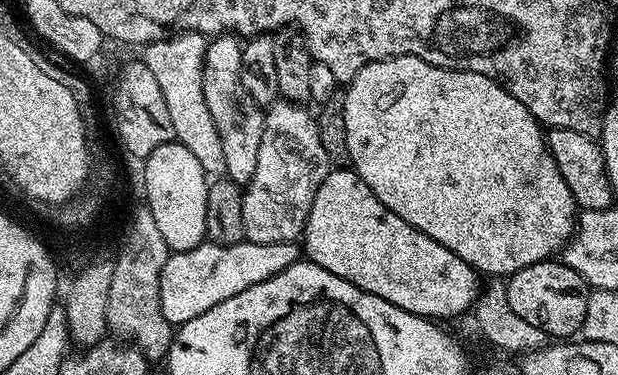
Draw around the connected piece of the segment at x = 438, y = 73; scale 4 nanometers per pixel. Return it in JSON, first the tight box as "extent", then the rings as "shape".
{"extent":[344,57,576,274],"shape":[[[390,57],[386,61],[368,63],[350,80],[345,89],[344,123],[348,130],[349,164],[354,172],[360,175],[360,179],[364,179],[364,183],[368,183],[368,187],[376,195],[376,199],[384,203],[384,207],[396,211],[400,219],[428,235],[428,239],[436,239],[436,243],[460,255],[460,259],[477,269],[479,274],[515,273],[537,261],[553,258],[570,240],[576,228],[574,196],[572,191],[568,191],[568,183],[564,181],[564,175],[560,175],[560,167],[556,167],[550,149],[544,143],[543,126],[530,114],[528,107],[524,107],[524,103],[513,97],[495,78],[472,71],[436,67],[415,57]]]}

